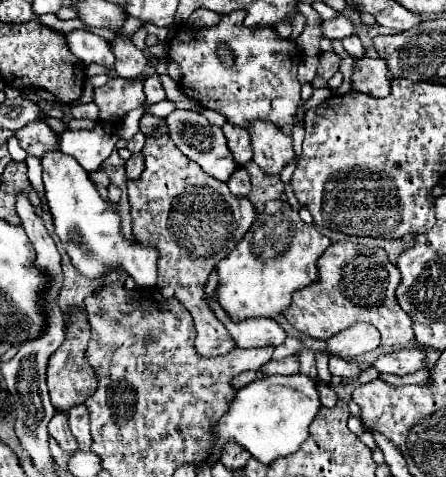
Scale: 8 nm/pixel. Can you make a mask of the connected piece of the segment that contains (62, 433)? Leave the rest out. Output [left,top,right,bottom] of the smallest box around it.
[49,411,77,453]

